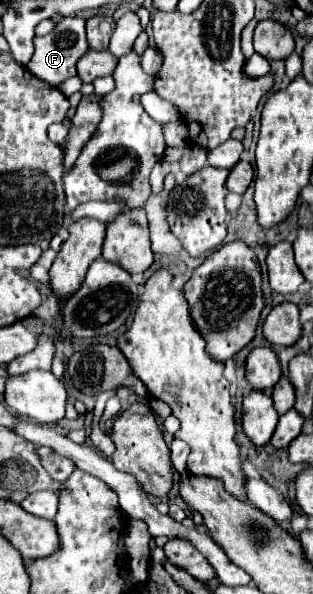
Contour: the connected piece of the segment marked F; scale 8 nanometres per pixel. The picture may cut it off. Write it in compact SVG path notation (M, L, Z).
M66 17L62 19L56 29L44 37L34 37L34 55L26 65L40 81L58 87L68 77L76 75L76 61L88 51L86 33L84 33L84 19L80 17Z

